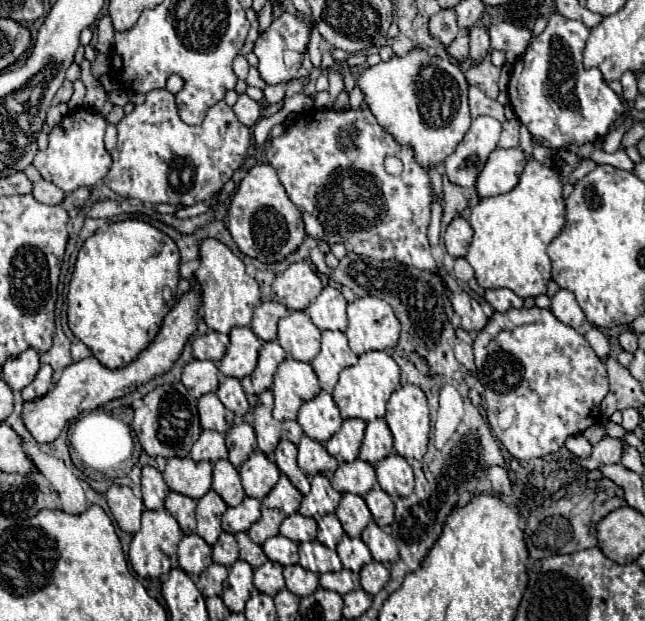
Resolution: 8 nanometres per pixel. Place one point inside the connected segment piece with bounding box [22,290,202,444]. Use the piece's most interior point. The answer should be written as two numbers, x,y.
85,385

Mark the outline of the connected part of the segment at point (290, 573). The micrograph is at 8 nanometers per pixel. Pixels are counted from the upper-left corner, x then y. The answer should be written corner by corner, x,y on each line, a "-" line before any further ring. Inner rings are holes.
300,564
286,566
284,568
284,578
286,578
286,588
296,594
296,596
308,596
318,588
318,576
310,570
304,570

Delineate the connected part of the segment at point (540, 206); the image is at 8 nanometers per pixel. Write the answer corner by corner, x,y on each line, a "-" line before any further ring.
528,158
516,188
496,198
482,198
470,214
474,238
466,260
476,272
482,288
510,288
520,298
546,294
550,282
548,244
564,226
564,198
562,176
556,168

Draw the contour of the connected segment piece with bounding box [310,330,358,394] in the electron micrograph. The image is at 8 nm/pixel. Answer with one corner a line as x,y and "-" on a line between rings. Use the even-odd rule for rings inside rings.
322,332
322,350
320,354
310,362
318,380
320,388
328,394
332,394
338,376
344,368
354,366
358,362
358,356
350,350
348,338
344,332

